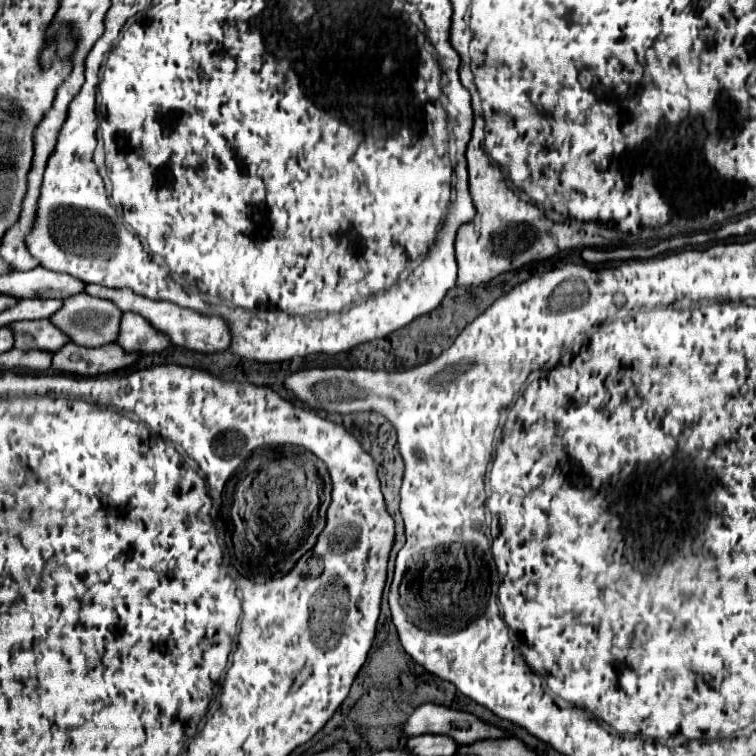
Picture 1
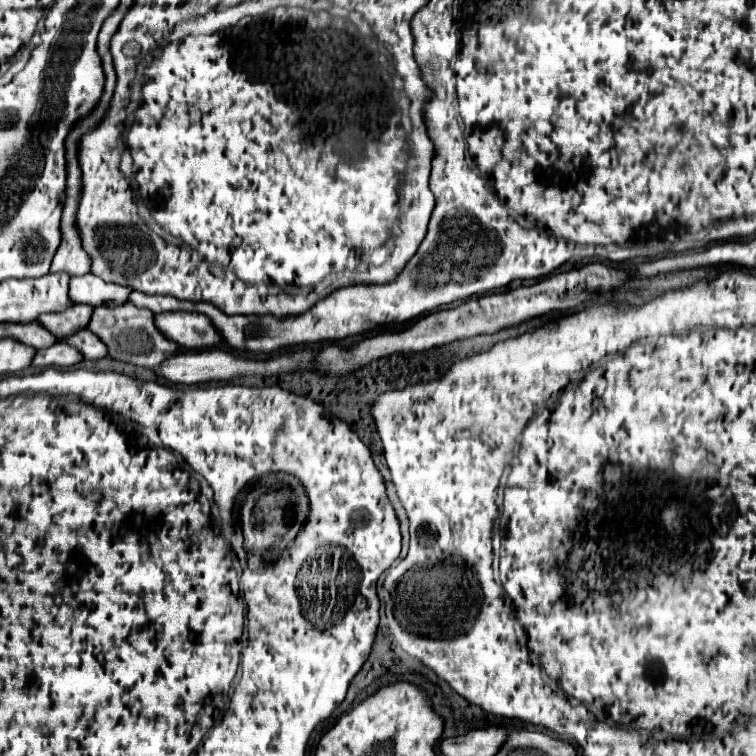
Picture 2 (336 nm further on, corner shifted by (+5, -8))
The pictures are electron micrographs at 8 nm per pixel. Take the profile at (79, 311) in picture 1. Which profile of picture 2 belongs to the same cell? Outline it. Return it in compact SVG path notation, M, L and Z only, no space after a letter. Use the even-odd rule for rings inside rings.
M131 302L121 306L99 306L95 308L87 328L101 338L101 342L107 346L109 356L121 362L129 362L143 368L153 368L155 364L161 364L167 356L175 354L179 348L175 342L169 342L153 324L153 312L145 308L137 308Z

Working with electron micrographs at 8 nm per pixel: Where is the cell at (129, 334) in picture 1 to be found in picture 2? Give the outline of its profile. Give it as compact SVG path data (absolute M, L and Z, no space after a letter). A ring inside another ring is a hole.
M163 312L155 316L155 326L163 336L177 346L191 350L191 348L205 348L219 342L217 330L211 326L211 320L203 314L193 312Z

